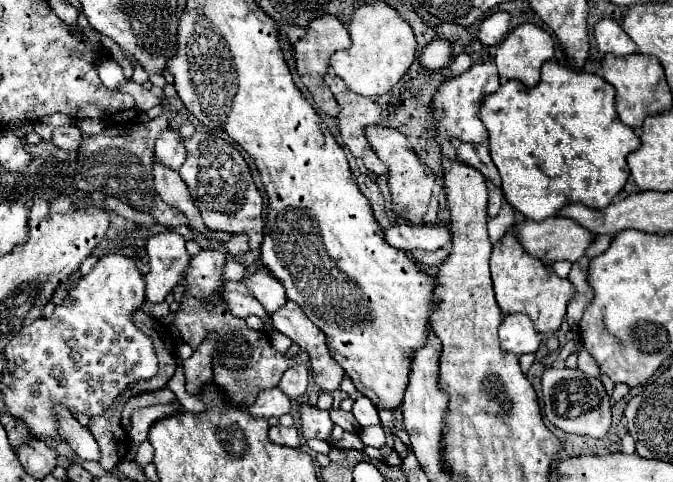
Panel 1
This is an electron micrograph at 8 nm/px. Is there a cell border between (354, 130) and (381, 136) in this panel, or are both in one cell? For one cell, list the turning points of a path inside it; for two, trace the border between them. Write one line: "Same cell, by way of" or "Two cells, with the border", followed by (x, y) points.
Two cells, with the border (380, 124), (368, 125), (364, 129), (364, 135), (374, 153), (387, 167), (387, 174)

